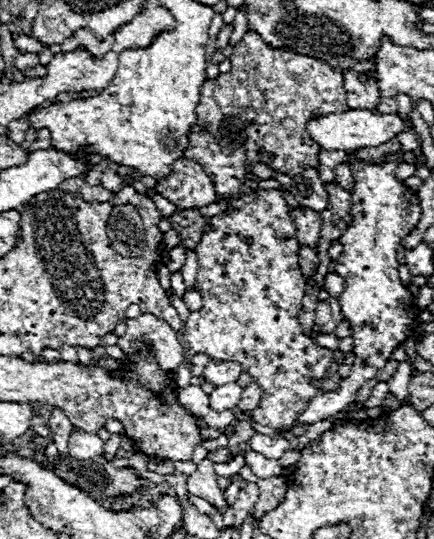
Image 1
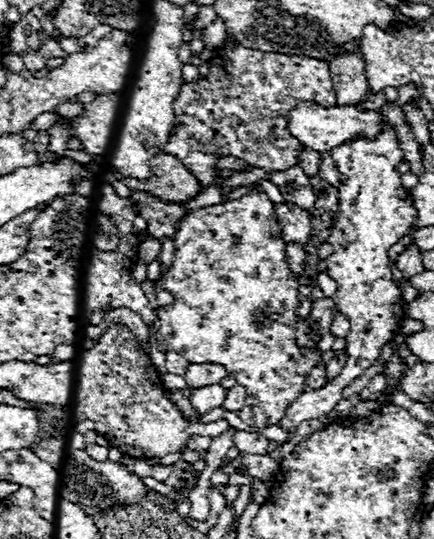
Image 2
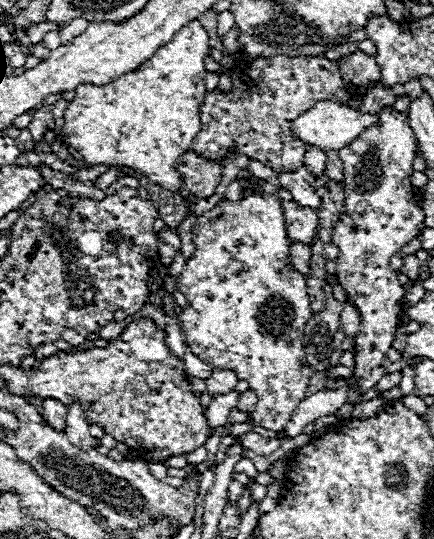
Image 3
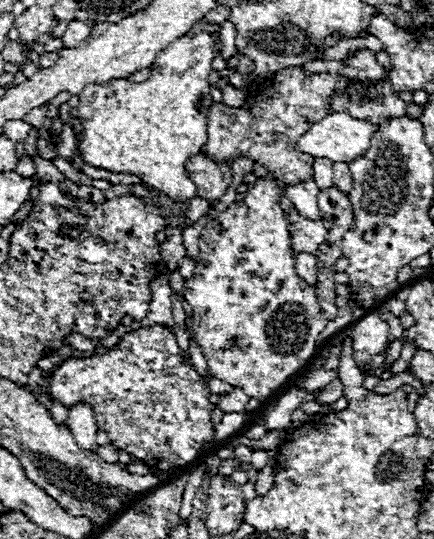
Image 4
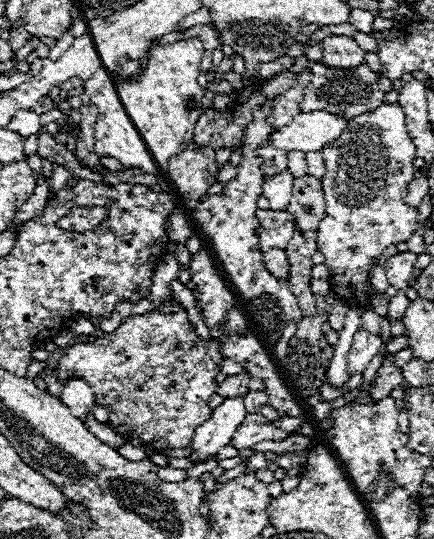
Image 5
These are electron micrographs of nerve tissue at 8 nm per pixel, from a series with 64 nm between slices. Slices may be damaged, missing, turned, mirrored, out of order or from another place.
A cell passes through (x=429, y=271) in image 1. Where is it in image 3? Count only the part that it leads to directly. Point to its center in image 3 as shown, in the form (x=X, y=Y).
(x=411, y=263)

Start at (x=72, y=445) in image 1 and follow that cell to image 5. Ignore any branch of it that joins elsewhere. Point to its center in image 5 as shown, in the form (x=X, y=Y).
(x=78, y=395)

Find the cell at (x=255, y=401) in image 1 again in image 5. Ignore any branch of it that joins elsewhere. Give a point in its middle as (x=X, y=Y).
(x=255, y=400)

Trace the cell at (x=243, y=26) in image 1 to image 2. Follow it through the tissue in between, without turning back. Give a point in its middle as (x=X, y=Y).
(x=214, y=35)

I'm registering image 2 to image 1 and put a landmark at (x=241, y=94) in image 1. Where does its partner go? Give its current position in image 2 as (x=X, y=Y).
(x=222, y=92)

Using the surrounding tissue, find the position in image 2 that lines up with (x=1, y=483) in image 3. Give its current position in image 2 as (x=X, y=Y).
(x=14, y=485)

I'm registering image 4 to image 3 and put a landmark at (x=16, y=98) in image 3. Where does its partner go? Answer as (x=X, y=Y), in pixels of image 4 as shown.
(x=20, y=102)

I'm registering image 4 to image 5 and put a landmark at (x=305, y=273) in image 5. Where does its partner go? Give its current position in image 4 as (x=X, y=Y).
(x=330, y=278)

